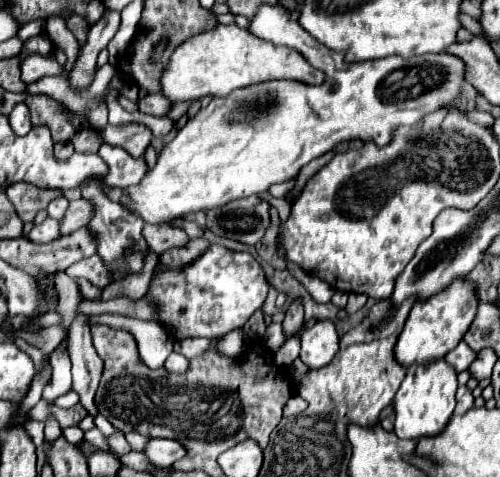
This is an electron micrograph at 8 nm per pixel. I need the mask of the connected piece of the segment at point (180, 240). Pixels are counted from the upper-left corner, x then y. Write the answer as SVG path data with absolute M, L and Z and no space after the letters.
M144 226L144 240L148 248L156 254L162 254L170 248L180 248L188 244L188 234L180 226Z

